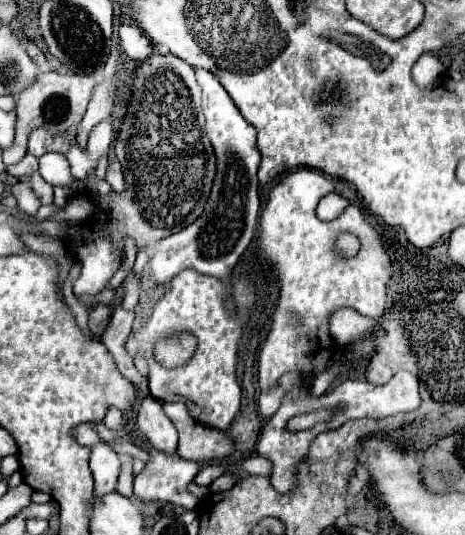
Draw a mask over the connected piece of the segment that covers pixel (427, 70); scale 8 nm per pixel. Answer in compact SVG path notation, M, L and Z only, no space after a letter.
M427 53L427 55L421 55L419 61L413 65L413 79L417 85L423 87L429 83L429 79L435 79L443 71L445 71L443 63L437 57Z

